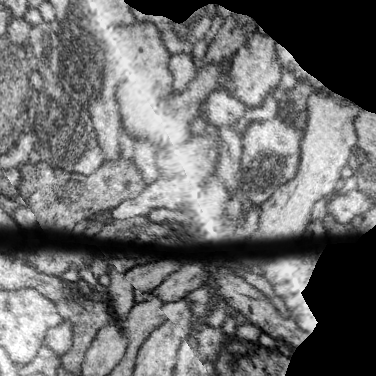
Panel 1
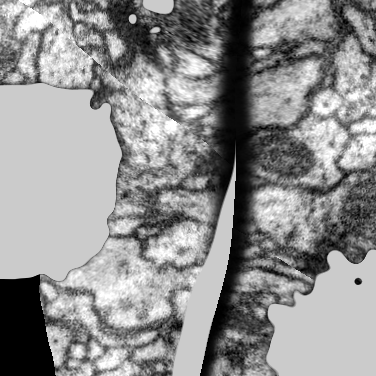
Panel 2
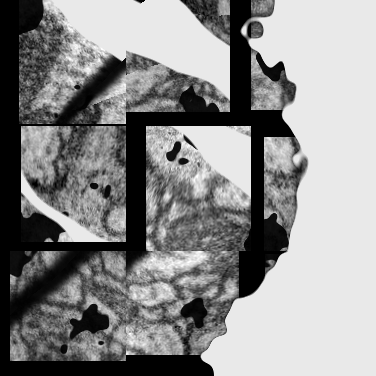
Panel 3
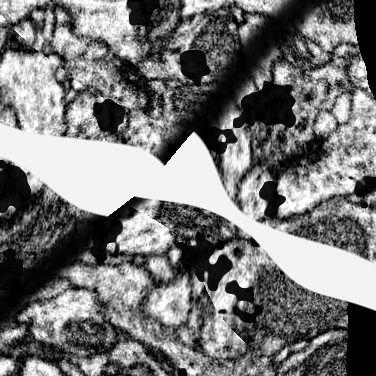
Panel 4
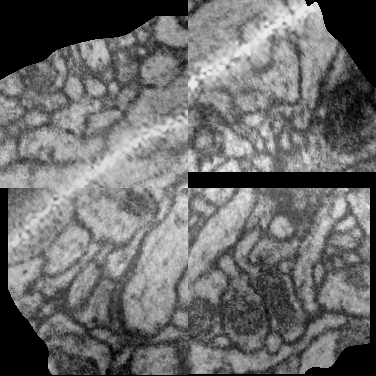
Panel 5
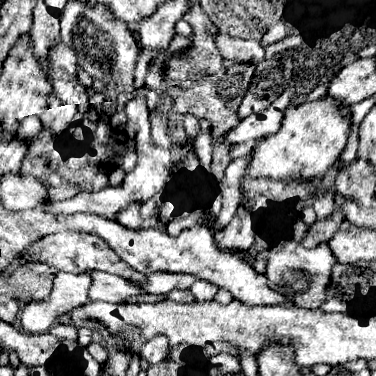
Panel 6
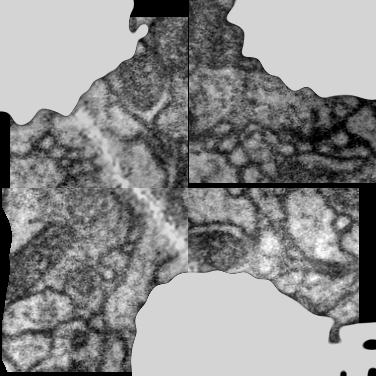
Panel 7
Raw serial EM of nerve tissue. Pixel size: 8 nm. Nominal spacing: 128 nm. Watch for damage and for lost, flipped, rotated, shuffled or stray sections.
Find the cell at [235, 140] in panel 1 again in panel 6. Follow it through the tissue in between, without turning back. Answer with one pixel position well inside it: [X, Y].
[321, 232]

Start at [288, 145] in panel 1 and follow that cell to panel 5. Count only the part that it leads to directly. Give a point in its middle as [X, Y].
[116, 209]

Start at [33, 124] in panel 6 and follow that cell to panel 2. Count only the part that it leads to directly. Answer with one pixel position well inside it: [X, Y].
[16, 79]

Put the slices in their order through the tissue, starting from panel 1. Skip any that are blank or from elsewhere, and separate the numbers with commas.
1, 6, 5, 2, 4, 7, 3

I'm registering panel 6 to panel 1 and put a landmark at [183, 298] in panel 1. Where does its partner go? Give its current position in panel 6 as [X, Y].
[112, 287]

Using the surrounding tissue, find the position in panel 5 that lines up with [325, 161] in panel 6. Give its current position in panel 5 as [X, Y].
[112, 293]

